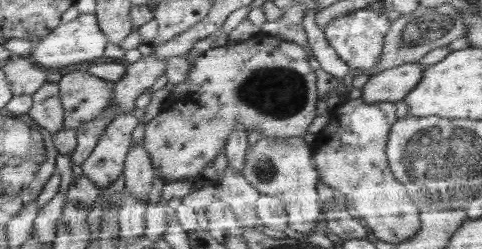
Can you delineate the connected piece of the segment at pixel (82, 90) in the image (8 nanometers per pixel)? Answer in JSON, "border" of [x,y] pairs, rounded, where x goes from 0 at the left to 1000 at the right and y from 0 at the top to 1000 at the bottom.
{"border":[[[145,277],[133,289],[131,313],[120,329],[127,349],[129,398],[137,458],[137,510],[160,518],[172,498],[199,478],[218,438],[232,434],[239,406],[241,329],[218,313],[205,313],[178,281]]]}

